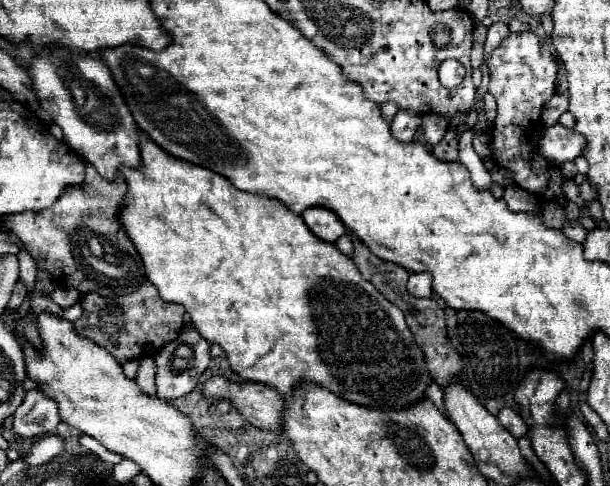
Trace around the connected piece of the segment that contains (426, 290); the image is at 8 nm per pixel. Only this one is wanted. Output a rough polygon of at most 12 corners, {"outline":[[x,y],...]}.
{"outline":[[410,273],[408,293],[412,297],[432,295],[432,277]]}

